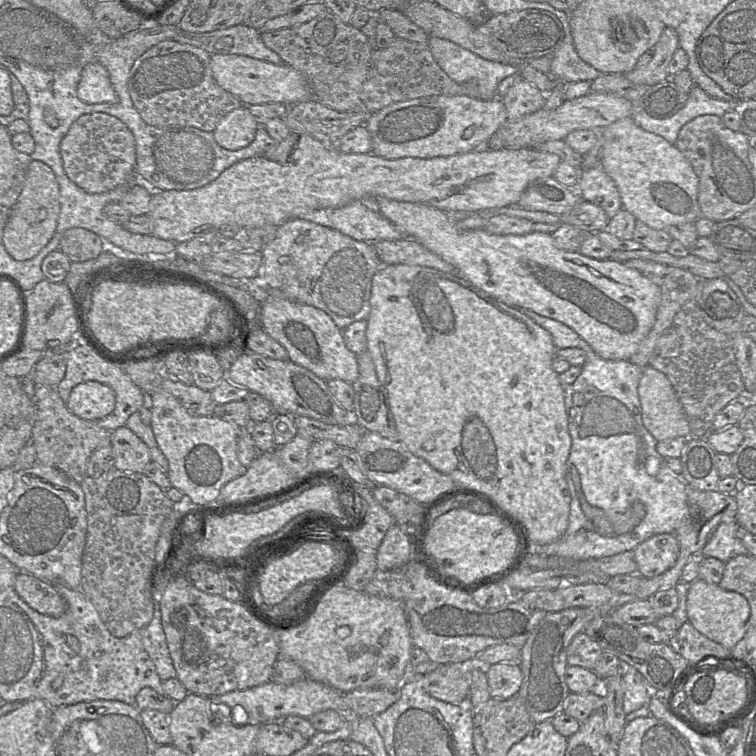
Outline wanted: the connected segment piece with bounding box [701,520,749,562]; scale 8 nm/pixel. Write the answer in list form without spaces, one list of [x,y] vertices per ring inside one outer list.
[[[736,520],[722,522],[717,526],[701,553],[704,557],[714,557],[723,562],[738,555],[749,554],[738,538],[739,528]]]

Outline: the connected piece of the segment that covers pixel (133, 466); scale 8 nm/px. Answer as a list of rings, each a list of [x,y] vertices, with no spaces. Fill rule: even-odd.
[[[126,426],[111,433],[111,445],[114,467],[118,470],[143,473],[151,461],[150,448]]]

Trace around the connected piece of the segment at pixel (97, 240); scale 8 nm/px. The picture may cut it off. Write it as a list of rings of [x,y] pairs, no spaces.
[[[73,227],[66,230],[60,240],[59,250],[71,262],[84,262],[99,256],[107,249],[107,242],[91,230]]]

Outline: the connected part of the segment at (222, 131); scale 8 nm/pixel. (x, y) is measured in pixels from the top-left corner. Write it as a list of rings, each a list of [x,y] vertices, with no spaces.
[[[243,105],[224,116],[213,134],[219,146],[235,151],[253,142],[258,127],[248,106]]]

